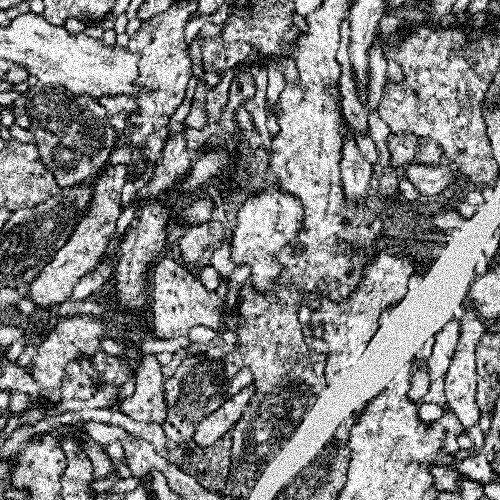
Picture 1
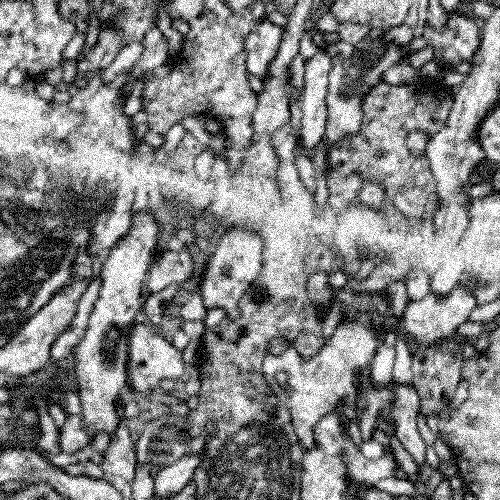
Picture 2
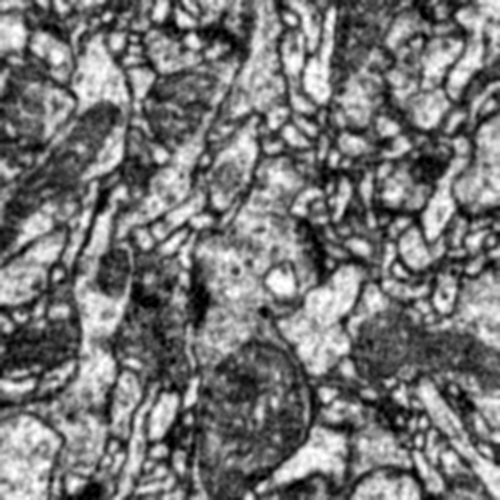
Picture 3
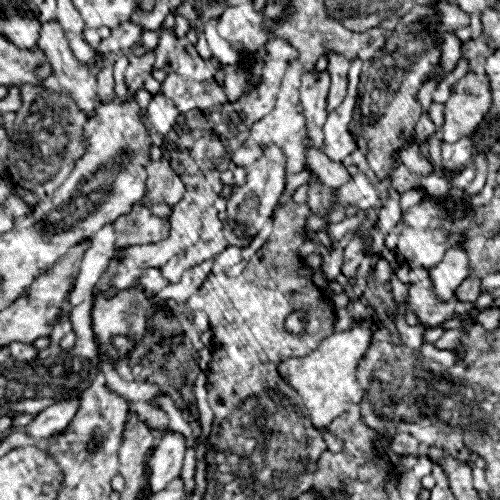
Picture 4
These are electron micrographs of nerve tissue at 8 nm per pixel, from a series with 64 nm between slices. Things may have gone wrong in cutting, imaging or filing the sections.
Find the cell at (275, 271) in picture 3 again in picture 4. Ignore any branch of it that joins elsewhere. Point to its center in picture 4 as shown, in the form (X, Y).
(295, 323)

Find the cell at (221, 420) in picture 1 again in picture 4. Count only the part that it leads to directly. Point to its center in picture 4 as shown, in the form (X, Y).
(165, 467)

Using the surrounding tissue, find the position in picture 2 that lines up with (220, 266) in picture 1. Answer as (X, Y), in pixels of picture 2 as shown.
(192, 320)

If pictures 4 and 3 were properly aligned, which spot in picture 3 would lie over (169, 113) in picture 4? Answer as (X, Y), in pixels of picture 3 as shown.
(143, 76)

